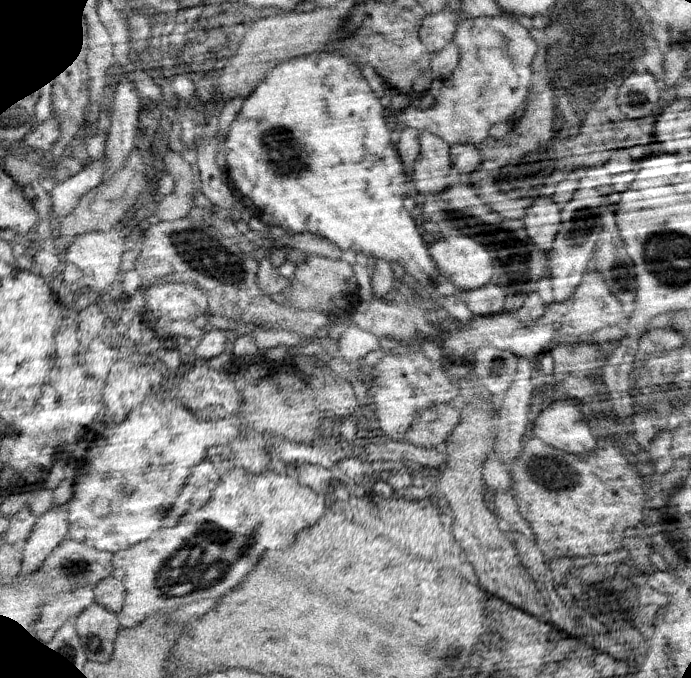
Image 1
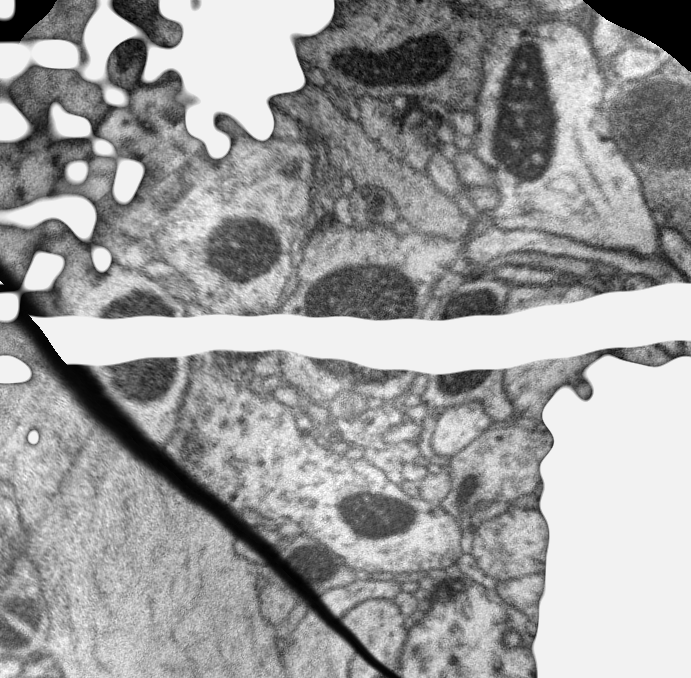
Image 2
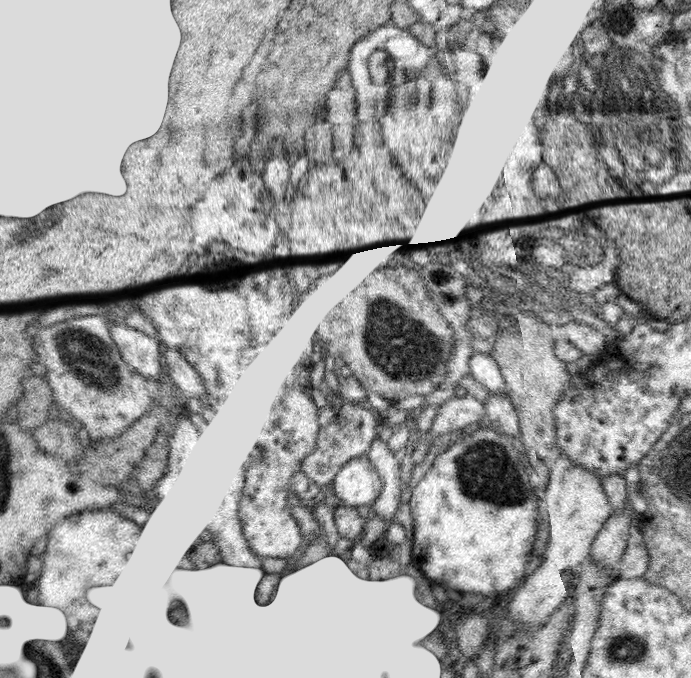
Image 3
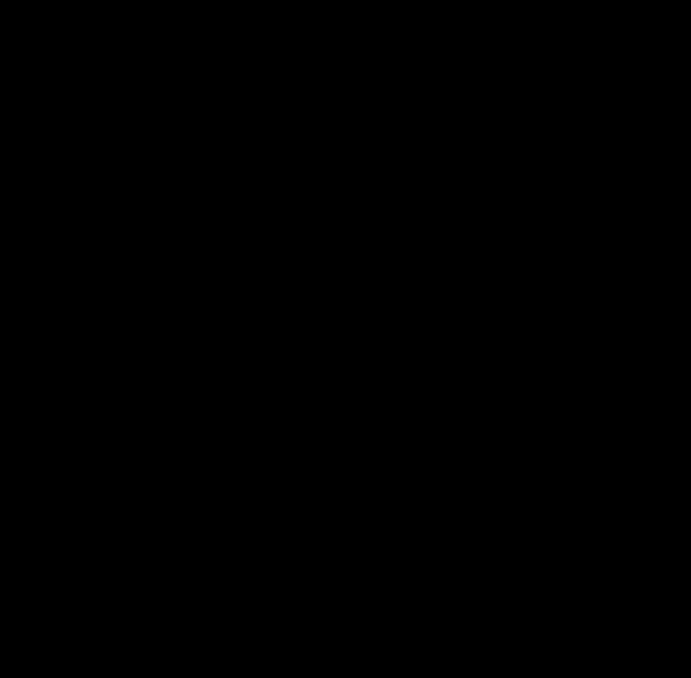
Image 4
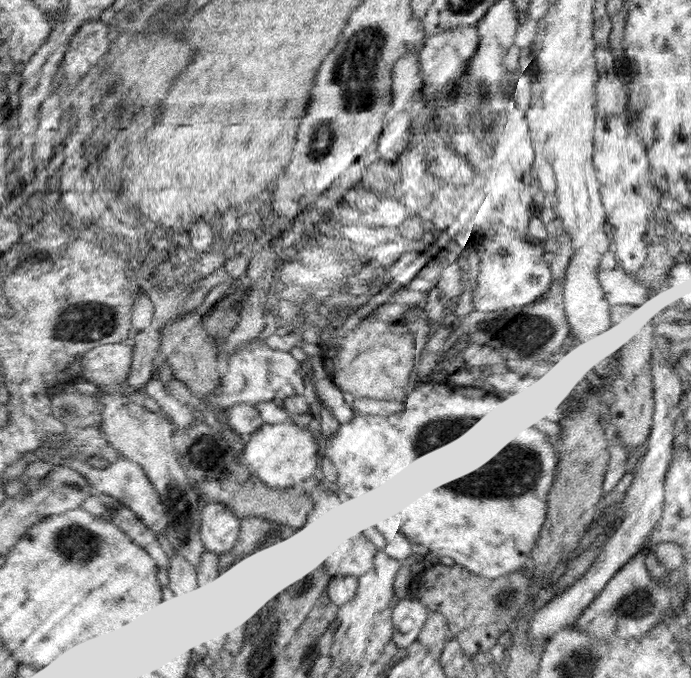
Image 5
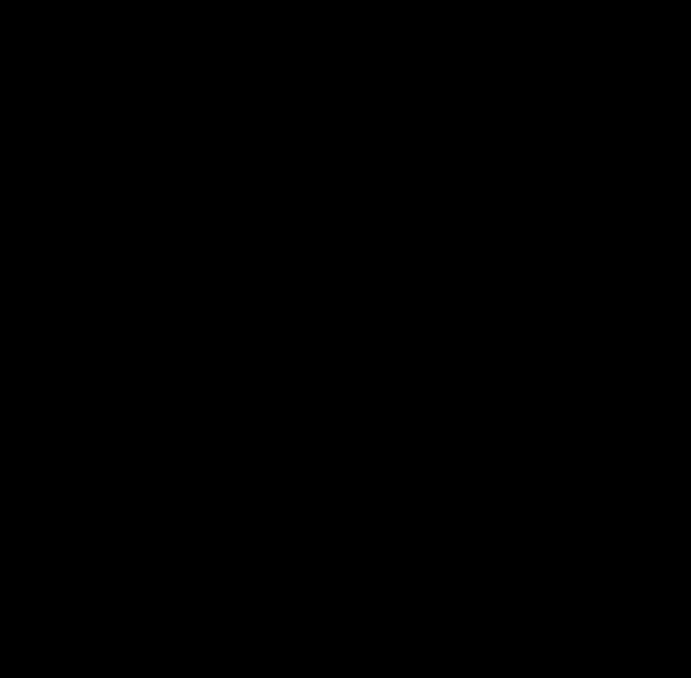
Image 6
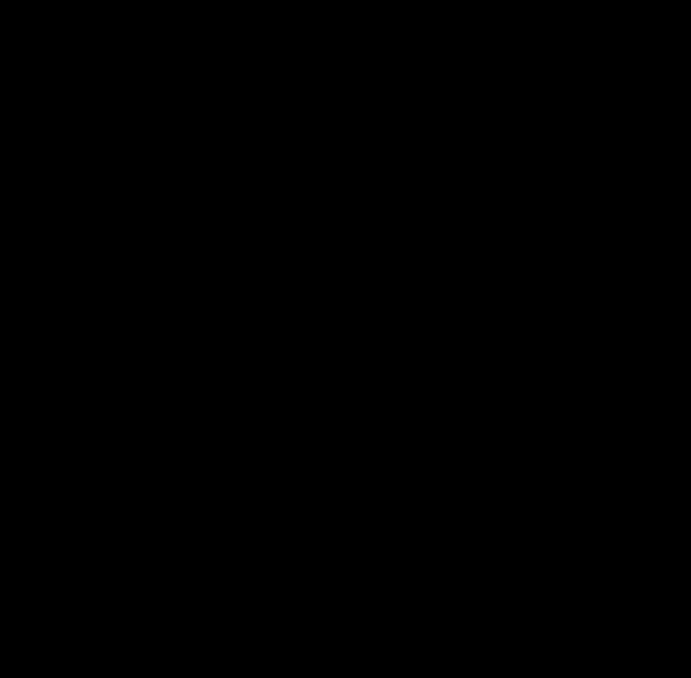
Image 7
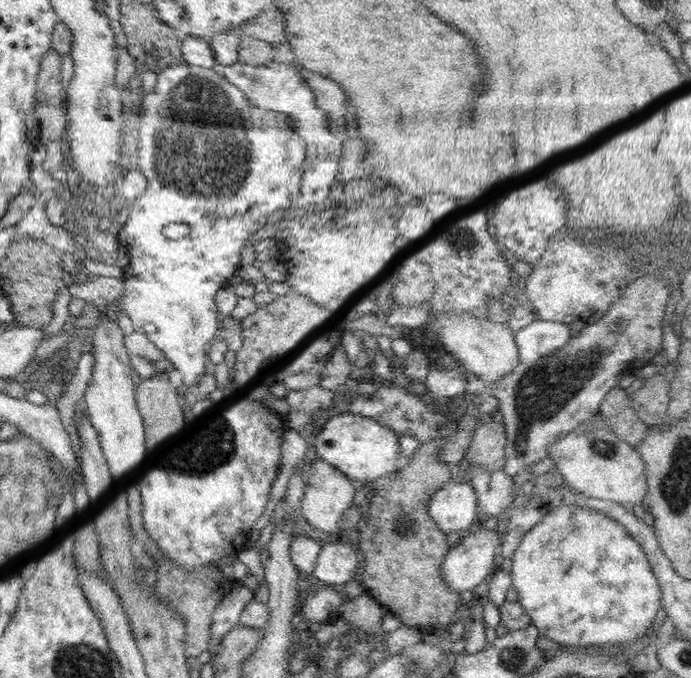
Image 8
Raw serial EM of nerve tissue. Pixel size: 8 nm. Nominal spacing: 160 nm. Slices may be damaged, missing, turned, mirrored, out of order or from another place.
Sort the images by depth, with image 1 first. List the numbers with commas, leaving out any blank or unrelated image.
1, 5, 8, 3, 2

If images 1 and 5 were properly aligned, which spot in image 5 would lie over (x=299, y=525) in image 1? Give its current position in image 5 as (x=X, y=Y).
(x=281, y=155)

